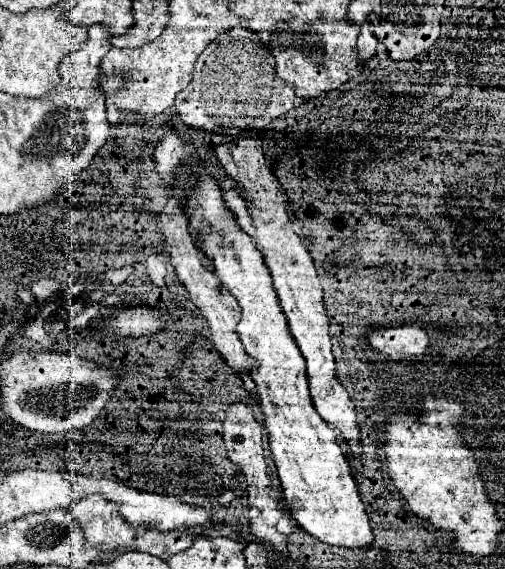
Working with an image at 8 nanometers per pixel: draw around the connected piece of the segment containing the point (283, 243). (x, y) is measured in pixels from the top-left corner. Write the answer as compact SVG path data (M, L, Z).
M247 136L237 142L223 142L215 146L215 154L225 174L239 186L243 200L247 202L247 212L253 222L253 238L269 266L273 276L273 284L281 302L281 308L287 316L291 334L307 360L307 378L311 388L311 398L319 414L325 422L331 422L341 438L349 444L351 452L361 454L359 446L359 430L355 406L349 400L345 388L335 380L335 360L331 356L331 338L329 338L329 320L323 306L321 284L305 248L301 236L293 230L293 220L289 214L289 206L283 190L279 188L279 180L273 176L269 166L265 164L265 154L261 148L261 140L257 136Z

